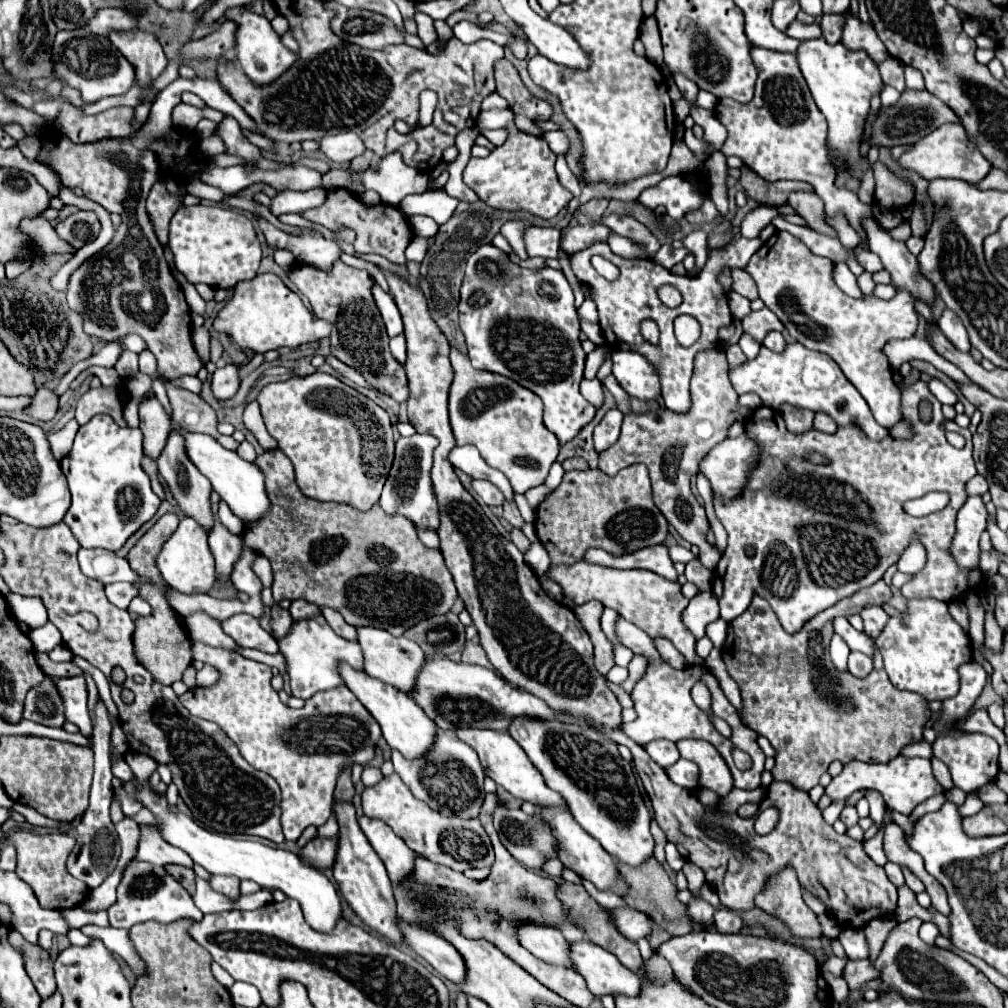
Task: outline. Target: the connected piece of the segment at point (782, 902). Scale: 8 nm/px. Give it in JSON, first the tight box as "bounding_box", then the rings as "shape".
{"bounding_box":[756,868,822,938],"shape":[[[786,868],[768,882],[770,884],[766,884],[766,890],[756,896],[756,906],[782,920],[794,938],[820,938],[822,926],[818,916],[802,900],[794,870]]]}

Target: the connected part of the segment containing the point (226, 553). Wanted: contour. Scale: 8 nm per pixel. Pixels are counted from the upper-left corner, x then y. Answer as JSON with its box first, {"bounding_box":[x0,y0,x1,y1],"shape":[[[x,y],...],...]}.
{"bounding_box":[208,520,242,578],"shape":[[[216,520],[214,522],[214,528],[210,528],[208,542],[210,542],[210,550],[212,550],[214,560],[216,560],[218,578],[228,576],[230,570],[232,570],[232,566],[234,566],[234,562],[240,556],[242,542],[220,520]]]}

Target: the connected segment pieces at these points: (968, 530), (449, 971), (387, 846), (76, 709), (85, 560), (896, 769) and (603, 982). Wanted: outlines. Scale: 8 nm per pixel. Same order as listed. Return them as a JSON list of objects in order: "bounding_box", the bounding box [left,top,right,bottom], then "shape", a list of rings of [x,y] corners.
[{"bounding_box":[950,496,986,570],"shape":[[[972,496],[958,510],[956,518],[956,536],[950,544],[950,554],[962,570],[976,568],[980,564],[980,534],[986,530],[986,506],[980,496]]]},{"bounding_box":[400,922,466,984],"shape":[[[400,922],[400,930],[406,944],[416,954],[420,954],[438,974],[456,984],[462,984],[462,980],[466,980],[466,962],[462,960],[462,956],[458,956],[452,944],[446,944],[446,940],[442,940],[440,936],[406,922]]]},{"bounding_box":[358,816,416,882],"shape":[[[362,816],[358,818],[358,824],[384,862],[392,882],[400,882],[412,872],[416,854],[398,836],[394,836],[394,830],[384,820],[370,820],[368,816]]]},{"bounding_box":[52,676,90,734],"shape":[[[84,676],[74,678],[52,678],[54,686],[58,688],[58,694],[62,696],[66,720],[76,724],[80,728],[80,734],[90,734],[90,716],[88,716],[88,688]]]},{"bounding_box":[78,548,140,584],"shape":[[[80,548],[78,550],[78,562],[82,572],[88,578],[100,580],[102,584],[110,582],[138,582],[140,576],[128,566],[124,558],[120,558],[116,552],[104,550],[104,548]]]},{"bounding_box":[826,756,944,814],"shape":[[[896,756],[894,760],[886,762],[886,764],[862,764],[862,762],[850,762],[844,766],[842,774],[838,774],[836,778],[832,778],[832,782],[826,788],[826,796],[830,796],[832,802],[838,800],[846,800],[852,792],[856,790],[878,790],[884,796],[884,802],[888,808],[900,812],[900,814],[910,814],[920,802],[938,796],[944,792],[944,788],[938,784],[938,780],[932,774],[932,766],[930,760],[926,758],[904,758],[904,756]]]},{"bounding_box":[572,942,640,996],"shape":[[[592,942],[572,944],[572,962],[594,996],[638,996],[640,976]]]}]

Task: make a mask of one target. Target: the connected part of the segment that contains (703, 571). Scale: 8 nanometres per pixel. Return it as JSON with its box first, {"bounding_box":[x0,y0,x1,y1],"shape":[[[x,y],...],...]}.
{"bounding_box":[686,560,712,590],"shape":[[[692,560],[686,564],[686,578],[688,582],[696,584],[698,590],[712,590],[712,570],[708,570],[706,566],[700,564],[700,560]]]}

